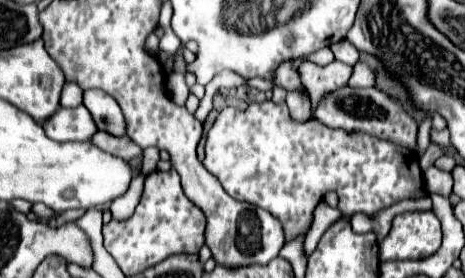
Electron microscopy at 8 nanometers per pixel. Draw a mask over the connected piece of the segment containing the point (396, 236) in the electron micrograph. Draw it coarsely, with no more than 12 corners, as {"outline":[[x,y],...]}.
{"outline":[[433,211],[393,219],[381,261],[425,259],[441,247]]}

